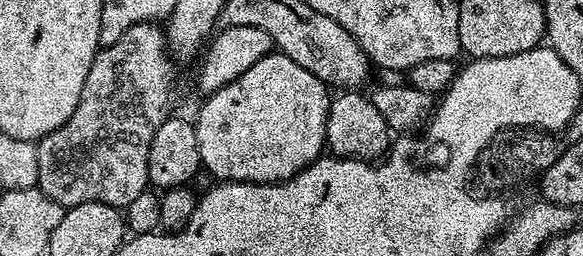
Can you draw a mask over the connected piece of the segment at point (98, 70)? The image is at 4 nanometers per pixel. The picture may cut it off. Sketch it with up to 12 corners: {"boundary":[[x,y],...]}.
{"boundary":[[150,21],[102,46],[37,188],[120,211],[148,192],[177,65]]}

